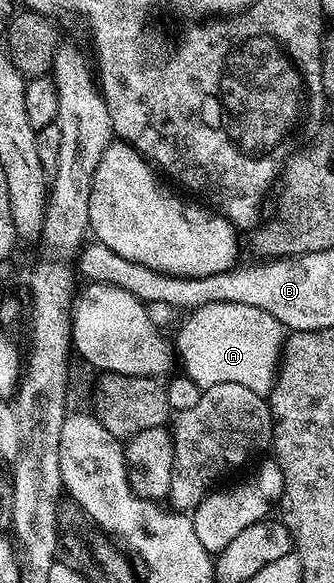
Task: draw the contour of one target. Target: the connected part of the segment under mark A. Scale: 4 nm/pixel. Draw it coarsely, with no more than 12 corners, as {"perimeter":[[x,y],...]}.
{"perimeter":[[209,302],[175,342],[201,389],[268,395],[285,329],[261,308]]}

